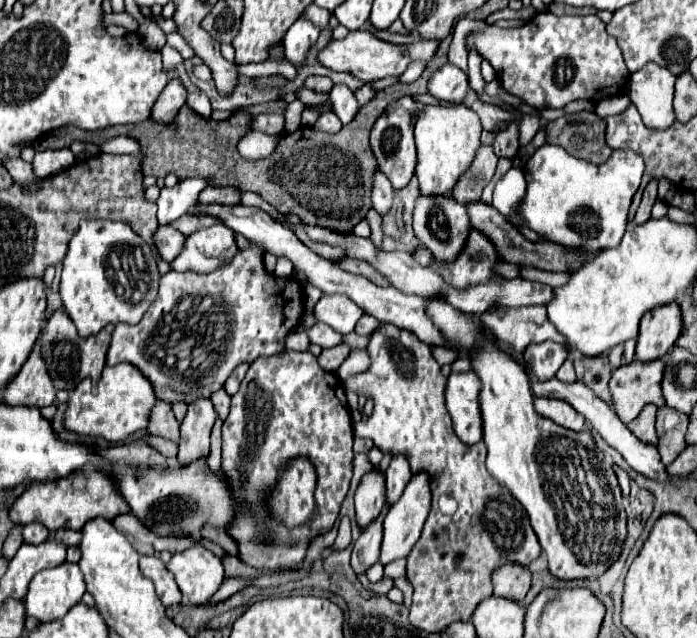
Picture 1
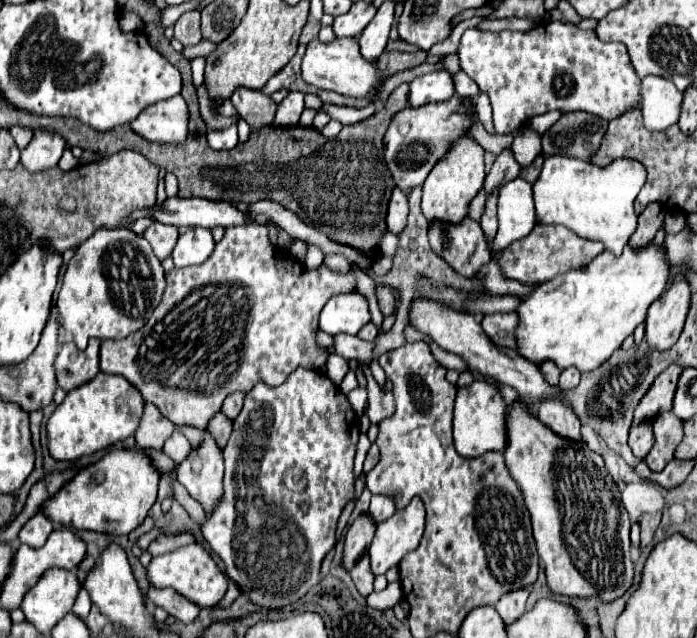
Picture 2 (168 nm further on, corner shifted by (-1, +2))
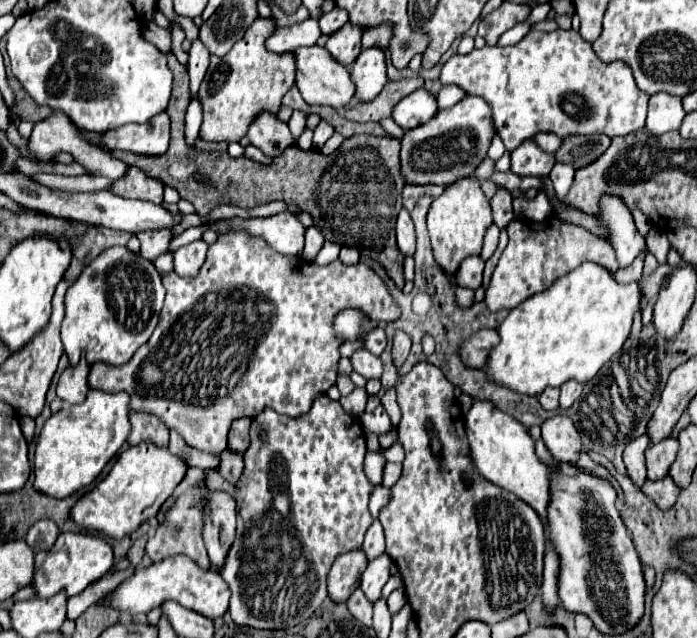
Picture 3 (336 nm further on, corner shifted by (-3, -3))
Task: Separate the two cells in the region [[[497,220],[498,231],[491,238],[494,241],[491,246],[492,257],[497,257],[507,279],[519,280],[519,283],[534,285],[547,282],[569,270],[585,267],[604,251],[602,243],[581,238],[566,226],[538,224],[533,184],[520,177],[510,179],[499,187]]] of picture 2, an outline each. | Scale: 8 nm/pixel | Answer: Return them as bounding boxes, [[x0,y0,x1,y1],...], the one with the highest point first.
[[491,177,536,257],[497,225,604,285]]

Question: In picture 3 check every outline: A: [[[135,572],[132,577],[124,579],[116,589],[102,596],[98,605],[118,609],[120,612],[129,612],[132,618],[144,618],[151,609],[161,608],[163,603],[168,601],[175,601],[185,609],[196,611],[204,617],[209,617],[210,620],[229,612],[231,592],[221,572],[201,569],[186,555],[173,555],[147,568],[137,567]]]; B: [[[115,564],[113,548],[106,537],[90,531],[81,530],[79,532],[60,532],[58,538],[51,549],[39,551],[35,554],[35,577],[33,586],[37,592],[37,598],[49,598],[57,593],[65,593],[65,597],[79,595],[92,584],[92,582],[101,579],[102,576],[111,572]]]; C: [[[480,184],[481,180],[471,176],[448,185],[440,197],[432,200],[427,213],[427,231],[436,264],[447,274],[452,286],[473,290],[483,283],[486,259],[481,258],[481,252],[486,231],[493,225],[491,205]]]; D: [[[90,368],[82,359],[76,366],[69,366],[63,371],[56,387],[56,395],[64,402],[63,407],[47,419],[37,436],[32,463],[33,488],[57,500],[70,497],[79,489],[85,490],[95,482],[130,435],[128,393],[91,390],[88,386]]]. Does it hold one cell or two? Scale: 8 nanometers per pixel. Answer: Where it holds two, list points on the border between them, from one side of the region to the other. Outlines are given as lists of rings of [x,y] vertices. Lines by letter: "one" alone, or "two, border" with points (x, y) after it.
A: one
B: one
C: two, border (480, 256), (467, 256), (460, 263), (455, 273), (457, 285)
D: two, border (91, 390), (76, 404), (64, 403)

